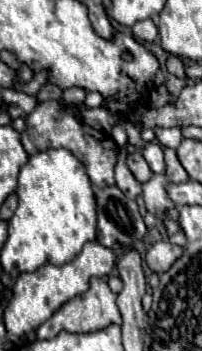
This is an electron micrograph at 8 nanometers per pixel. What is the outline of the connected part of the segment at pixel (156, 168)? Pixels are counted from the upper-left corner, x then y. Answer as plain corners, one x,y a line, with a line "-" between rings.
145,143
143,147
143,157
149,163
153,173
165,173
165,163
163,163
163,149
161,145
155,143

